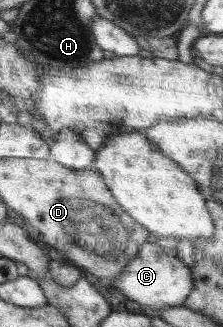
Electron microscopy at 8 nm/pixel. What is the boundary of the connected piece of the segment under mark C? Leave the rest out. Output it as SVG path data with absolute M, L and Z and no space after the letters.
M145 242L139 246L135 258L130 259L125 270L115 278L113 285L128 299L159 310L183 305L193 290L193 277L191 268L179 257L175 257L168 249L161 249L156 243Z

